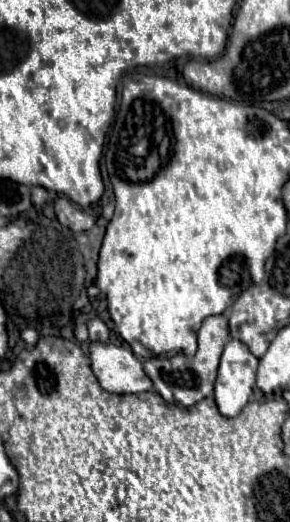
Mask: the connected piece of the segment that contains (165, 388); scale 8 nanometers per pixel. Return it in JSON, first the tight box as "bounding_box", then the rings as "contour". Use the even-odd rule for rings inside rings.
{"bounding_box":[144,313,230,407],"contour":[[[224,313],[210,315],[208,319],[204,319],[198,333],[202,333],[202,335],[198,335],[198,351],[192,359],[178,353],[174,357],[152,357],[144,363],[144,369],[146,369],[148,377],[152,379],[152,383],[154,383],[154,389],[164,397],[166,403],[170,403],[170,397],[172,397],[176,405],[190,407],[190,405],[196,405],[200,399],[214,393],[220,355],[224,351],[226,341],[230,339],[228,317]]]}

